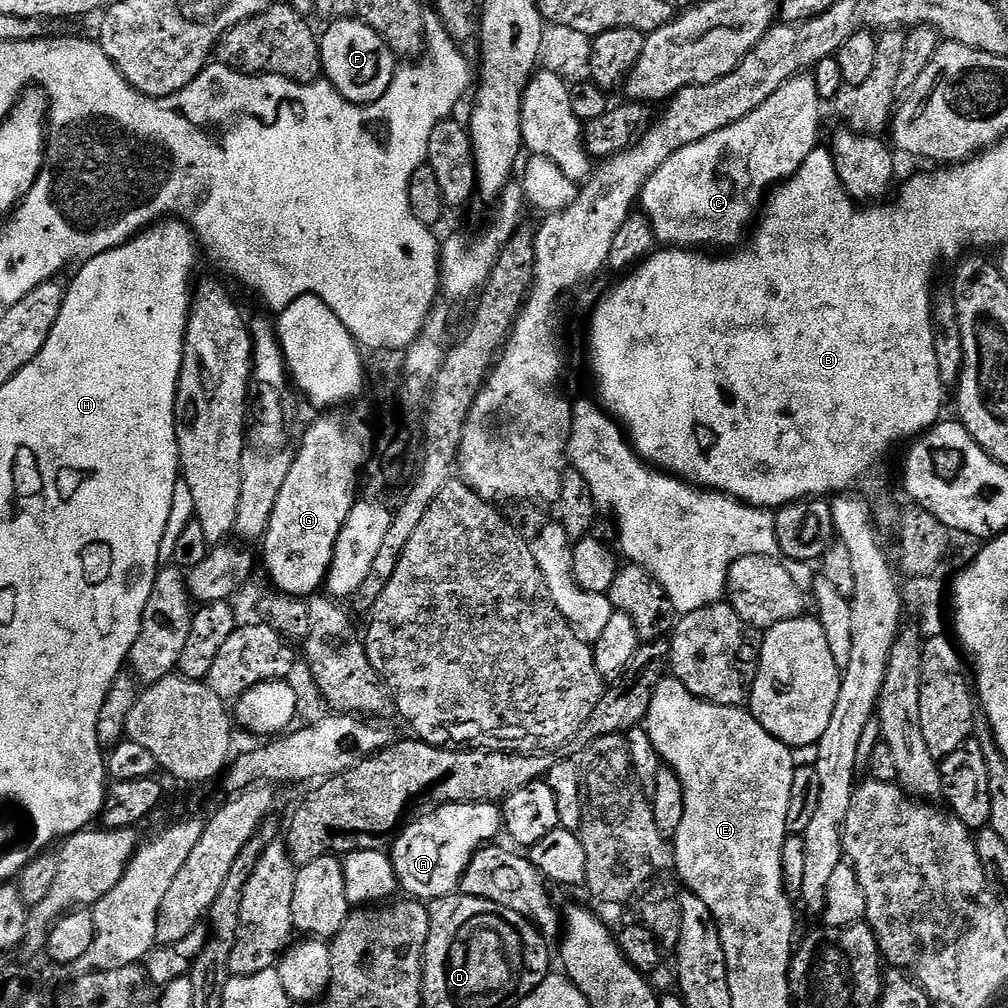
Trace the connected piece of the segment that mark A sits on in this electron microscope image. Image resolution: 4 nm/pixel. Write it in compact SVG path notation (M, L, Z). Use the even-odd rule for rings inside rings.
M499 803L447 804L433 812L417 815L417 820L403 825L390 848L396 879L409 897L431 902L453 895L460 881L468 873L472 856L481 848L491 845L500 832L502 808ZM501 812L501 816L500 816Z

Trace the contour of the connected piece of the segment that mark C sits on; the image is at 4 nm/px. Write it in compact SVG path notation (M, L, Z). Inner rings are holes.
M803 72L782 84L776 93L742 120L673 154L649 178L640 197L640 208L642 206L653 237L669 247L720 246L722 250L737 247L748 224L759 213L766 193L792 177L819 147L820 107L822 101L815 75Z

